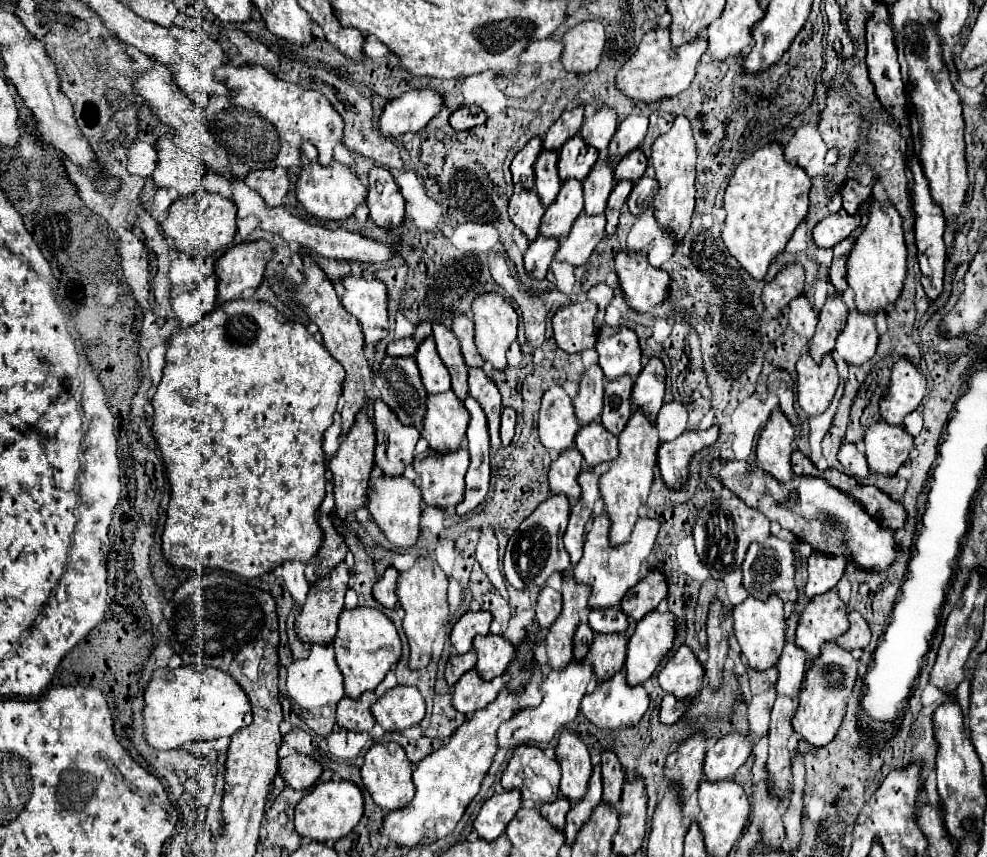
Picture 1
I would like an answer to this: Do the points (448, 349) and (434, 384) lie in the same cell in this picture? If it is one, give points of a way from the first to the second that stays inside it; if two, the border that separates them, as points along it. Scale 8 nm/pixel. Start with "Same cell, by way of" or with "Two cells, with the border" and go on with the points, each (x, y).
Two cells, with the border (432, 334), (436, 341), (439, 357), (449, 372), (451, 390)

